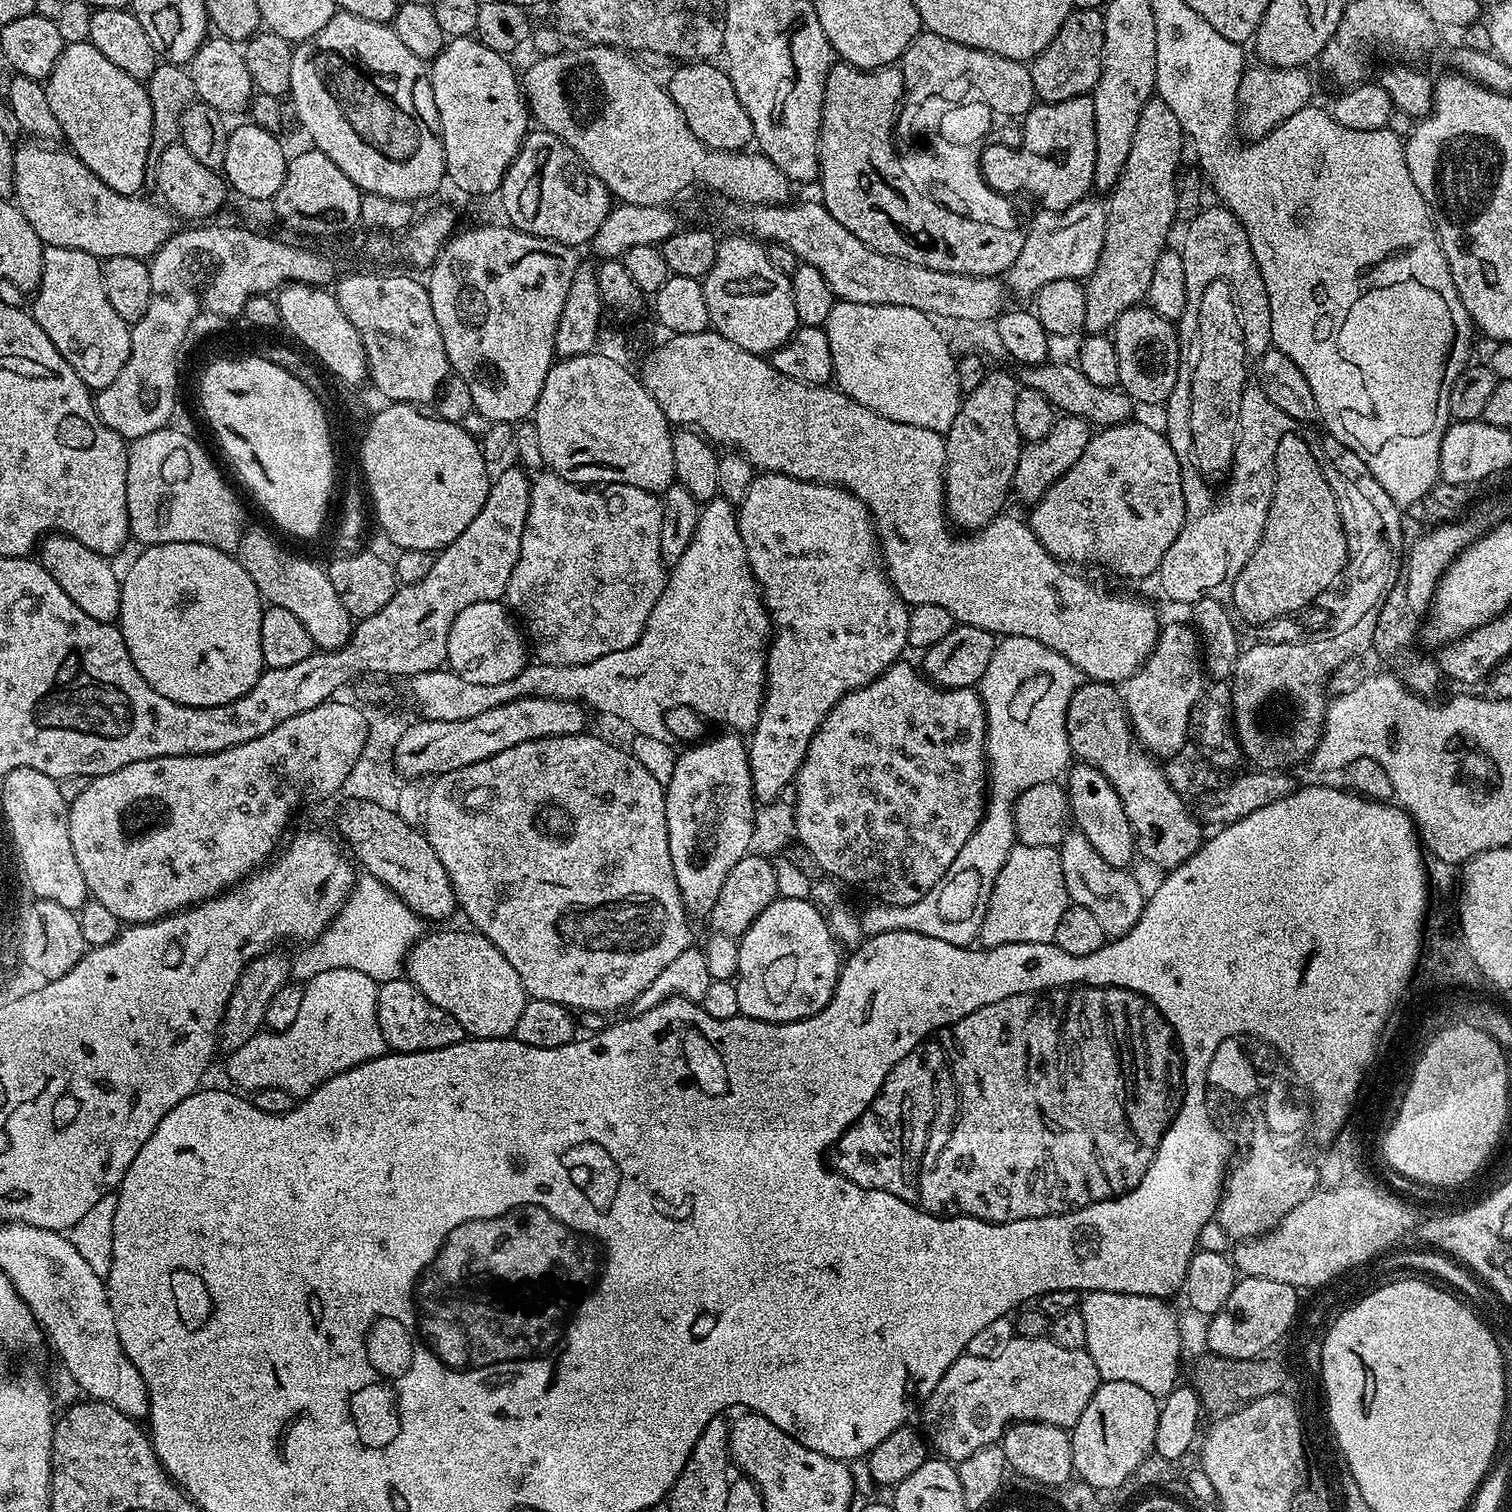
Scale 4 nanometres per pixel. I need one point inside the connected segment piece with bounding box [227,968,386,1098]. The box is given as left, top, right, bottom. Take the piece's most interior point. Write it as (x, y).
(337, 1028)

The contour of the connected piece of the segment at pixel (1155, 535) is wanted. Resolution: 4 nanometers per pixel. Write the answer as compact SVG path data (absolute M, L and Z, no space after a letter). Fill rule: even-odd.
M1136 423L1099 429L1086 446L1082 458L1078 458L1066 474L1056 479L1041 500L1031 505L1029 512L1032 513L1026 516L1026 523L1055 560L1073 565L1101 564L1132 580L1140 580L1143 576L1155 577L1159 573L1162 558L1166 550L1170 550L1170 542L1178 538L1184 525L1180 463L1174 450L1170 450L1167 435L1159 427Z

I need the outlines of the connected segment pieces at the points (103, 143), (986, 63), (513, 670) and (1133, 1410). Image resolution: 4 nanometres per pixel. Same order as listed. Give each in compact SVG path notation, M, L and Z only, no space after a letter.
M85 42L82 44L70 44L65 47L64 53L58 58L54 70L49 74L46 81L46 98L50 102L50 110L54 110L54 118L58 118L61 137L65 141L68 139L67 147L75 152L77 158L86 166L90 166L90 170L94 170L94 174L98 174L101 182L106 186L110 186L110 190L118 190L118 194L126 194L127 196L137 195L141 191L139 188L149 179L146 174L146 166L148 165L148 151L152 141L152 111L150 110L147 87L141 81L130 78L130 74L118 70L118 66L114 66L114 62L102 58L100 51L92 44Z
M927 30L921 31L920 35L910 42L910 46L898 61L898 67L904 76L905 97L911 101L949 91L961 82L982 94L983 101L987 101L987 105L992 106L1000 118L1023 118L1028 115L1036 100L1032 74L1027 63L1002 58L1002 54L962 46L958 42L950 42L950 38L942 38Z
M503 601L472 603L462 610L449 630L444 656L449 669L466 682L497 685L516 677L528 662L528 646L515 617Z
M1129 1379L1101 1382L1070 1432L1075 1475L1097 1490L1128 1484L1139 1464L1154 1452L1159 1417L1160 1404L1153 1393Z

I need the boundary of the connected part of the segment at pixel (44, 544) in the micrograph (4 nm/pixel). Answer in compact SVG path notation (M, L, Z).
M48 534L38 545L38 559L44 569L62 586L70 598L82 610L82 614L90 614L90 618L98 618L98 622L116 624L120 619L120 581L112 569L113 561L106 556L99 556L90 546L82 546L73 536Z

